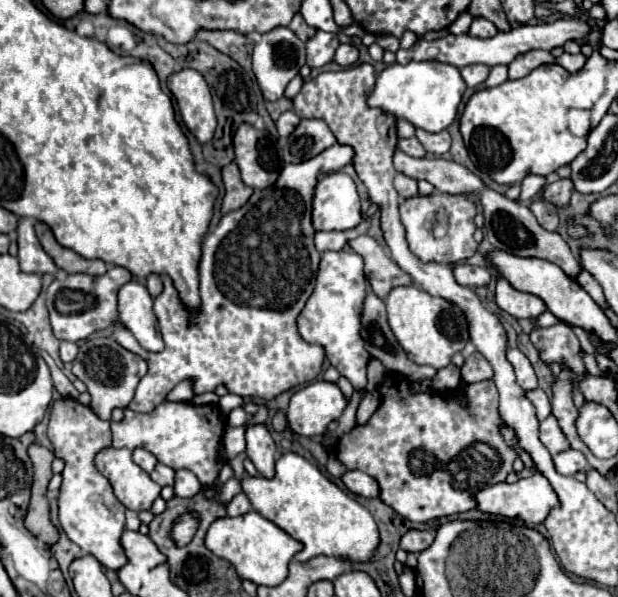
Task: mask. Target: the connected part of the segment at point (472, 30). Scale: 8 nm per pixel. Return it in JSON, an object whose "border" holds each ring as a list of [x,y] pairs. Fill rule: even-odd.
{"border":[[[475,17],[471,27],[469,27],[469,35],[471,37],[481,37],[481,39],[487,39],[487,37],[495,37],[497,35],[497,29],[491,21],[483,19],[483,17]]]}

